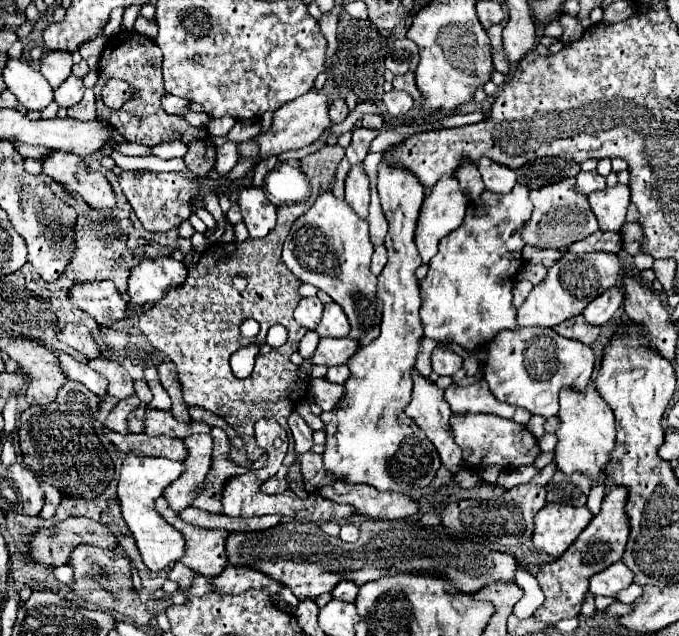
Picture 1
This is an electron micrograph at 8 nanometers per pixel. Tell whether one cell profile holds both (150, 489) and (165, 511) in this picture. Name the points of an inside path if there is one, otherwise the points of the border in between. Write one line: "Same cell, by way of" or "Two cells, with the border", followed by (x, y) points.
Two cells, with the border (162, 496), (159, 496), (154, 503), (157, 512), (185, 537), (184, 556), (181, 556), (180, 561)

